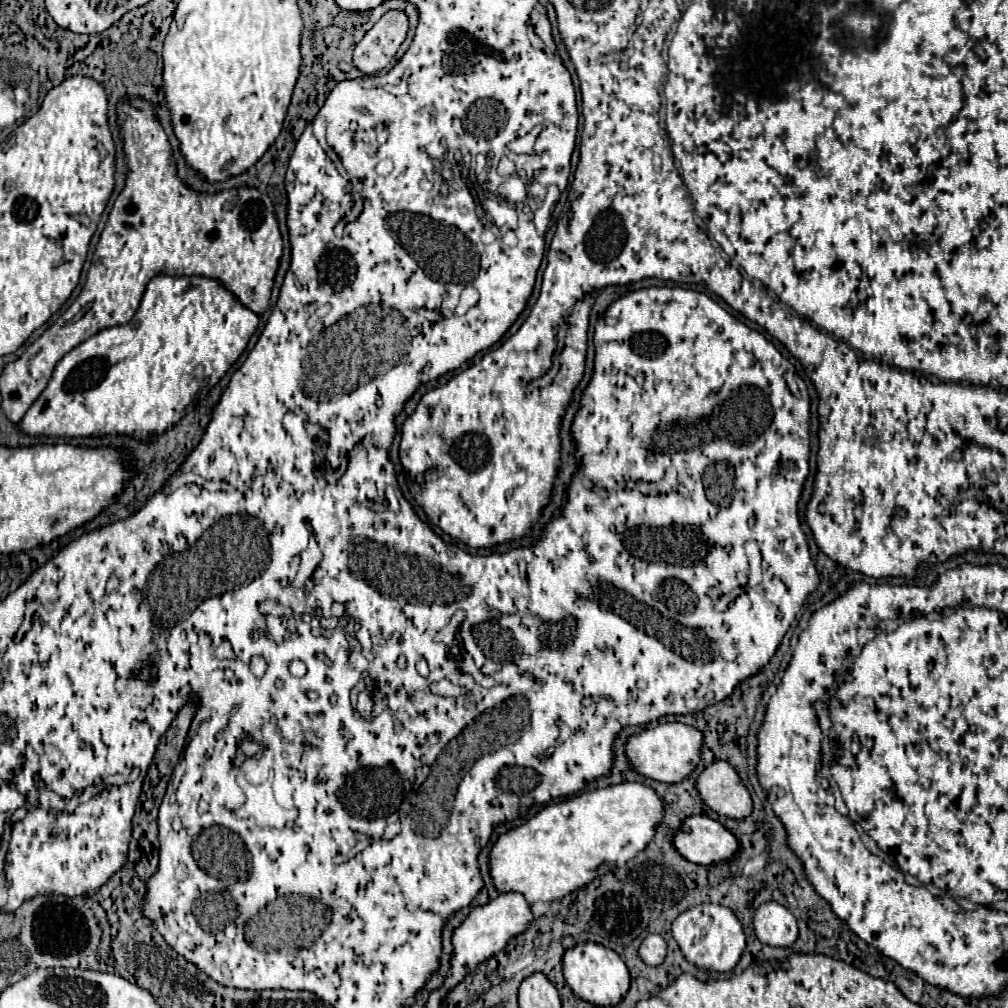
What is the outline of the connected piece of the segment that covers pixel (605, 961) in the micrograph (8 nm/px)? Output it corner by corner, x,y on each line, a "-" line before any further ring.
580,942
572,948
568,948
562,956
564,966
564,978
568,986
580,996
582,1000
588,1000
596,1006
614,1006
622,1000
622,996
628,992
630,986
630,974
624,964
624,960
610,948
596,944
596,942

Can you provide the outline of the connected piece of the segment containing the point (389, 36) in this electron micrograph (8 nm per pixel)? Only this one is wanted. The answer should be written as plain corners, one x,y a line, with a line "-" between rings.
388,12
384,14
372,30
356,44
354,48
354,66
362,74
380,72
396,54
400,44
406,38
408,18
404,12

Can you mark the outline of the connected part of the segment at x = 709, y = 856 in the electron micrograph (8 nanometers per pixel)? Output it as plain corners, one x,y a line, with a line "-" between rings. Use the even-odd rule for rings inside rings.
690,816
676,830
674,848
688,862
706,866
732,858
738,850
738,842
720,822
708,816

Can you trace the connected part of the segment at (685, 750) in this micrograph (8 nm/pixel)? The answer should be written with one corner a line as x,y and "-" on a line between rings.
666,722
658,724
656,728
646,728
640,734
632,734
626,740
624,752
634,772
656,782
674,784
684,780
696,768
700,758
700,746
702,746
702,734
696,728
680,722

